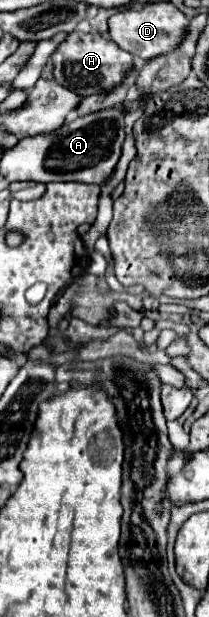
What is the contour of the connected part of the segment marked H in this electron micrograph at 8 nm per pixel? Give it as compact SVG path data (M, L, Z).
M80 31L70 33L58 45L58 49L52 53L50 61L54 65L54 79L60 85L76 91L82 97L102 93L102 91L110 91L112 87L116 87L122 81L122 73L134 65L134 57L130 53L126 53L124 49L120 49L108 37L86 35L86 33L80 33Z

